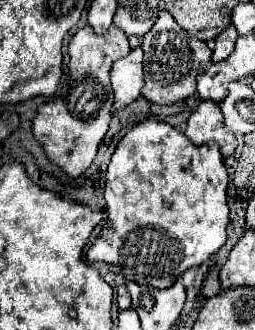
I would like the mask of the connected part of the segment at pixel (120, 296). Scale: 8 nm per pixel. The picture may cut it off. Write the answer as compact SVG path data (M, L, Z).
M118 277L118 287L116 287L116 303L118 303L118 309L124 311L130 307L130 297L128 297L128 289L126 289L126 283L124 279Z

